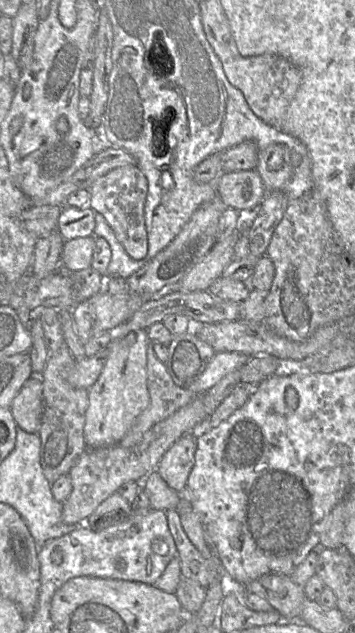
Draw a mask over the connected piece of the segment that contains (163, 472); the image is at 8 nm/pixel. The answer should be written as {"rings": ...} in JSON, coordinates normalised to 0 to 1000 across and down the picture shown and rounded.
{"rings":[[[558,682],[510,689],[459,719],[442,746],[479,771],[515,779],[549,728]]]}

